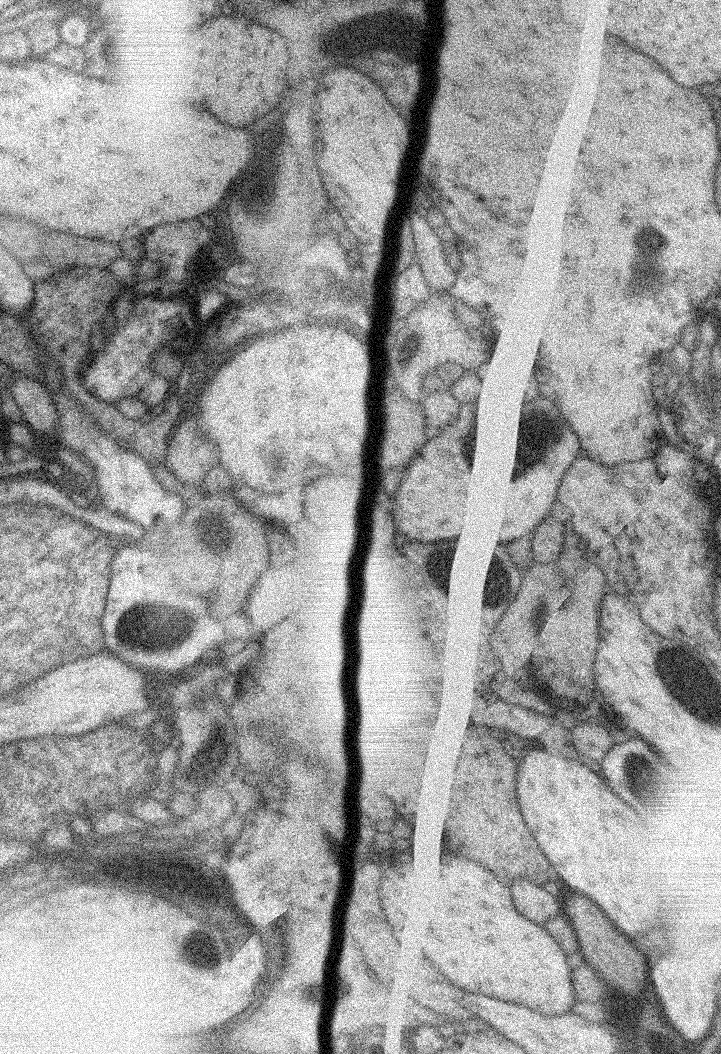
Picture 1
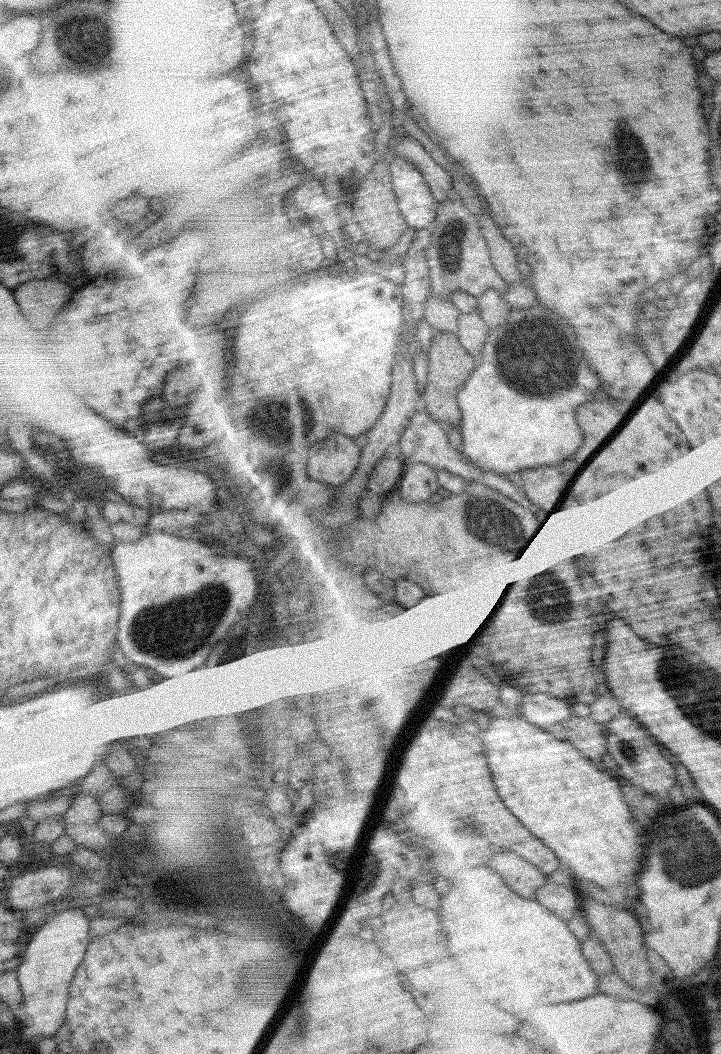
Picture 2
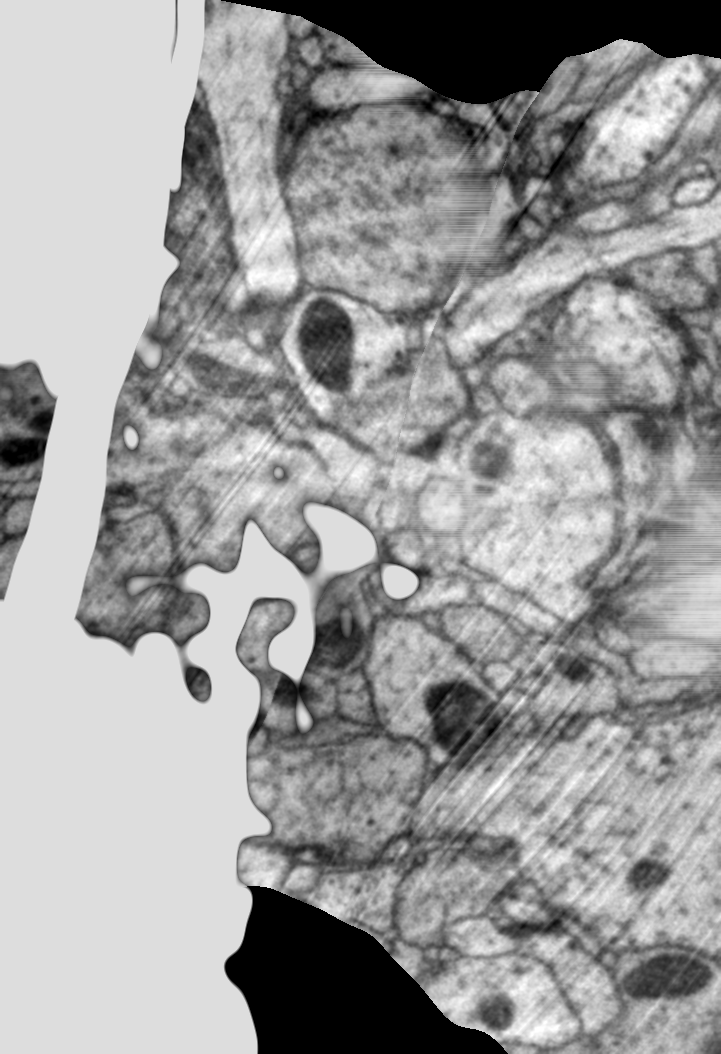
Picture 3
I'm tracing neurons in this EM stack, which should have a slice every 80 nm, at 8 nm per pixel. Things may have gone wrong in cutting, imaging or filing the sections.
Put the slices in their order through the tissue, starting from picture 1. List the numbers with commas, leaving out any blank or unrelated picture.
1, 3, 2

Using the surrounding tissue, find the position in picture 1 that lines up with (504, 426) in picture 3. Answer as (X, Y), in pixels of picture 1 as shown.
(236, 450)

